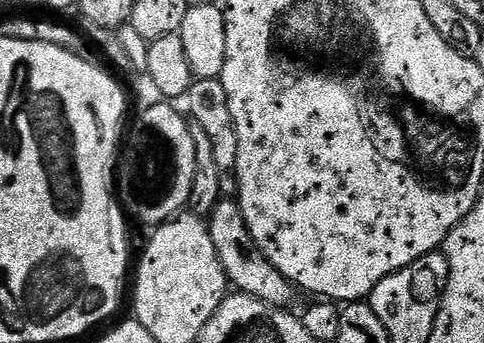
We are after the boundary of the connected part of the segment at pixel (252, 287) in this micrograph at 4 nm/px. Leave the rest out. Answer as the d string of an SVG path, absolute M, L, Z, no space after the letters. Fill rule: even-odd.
M222 197L219 204L207 216L209 235L215 244L215 252L225 269L226 279L233 282L238 291L243 294L250 294L259 300L263 300L272 306L282 308L292 307L295 287L263 256L263 252L253 243L253 238L249 235L247 224L241 215L240 205L232 197Z

